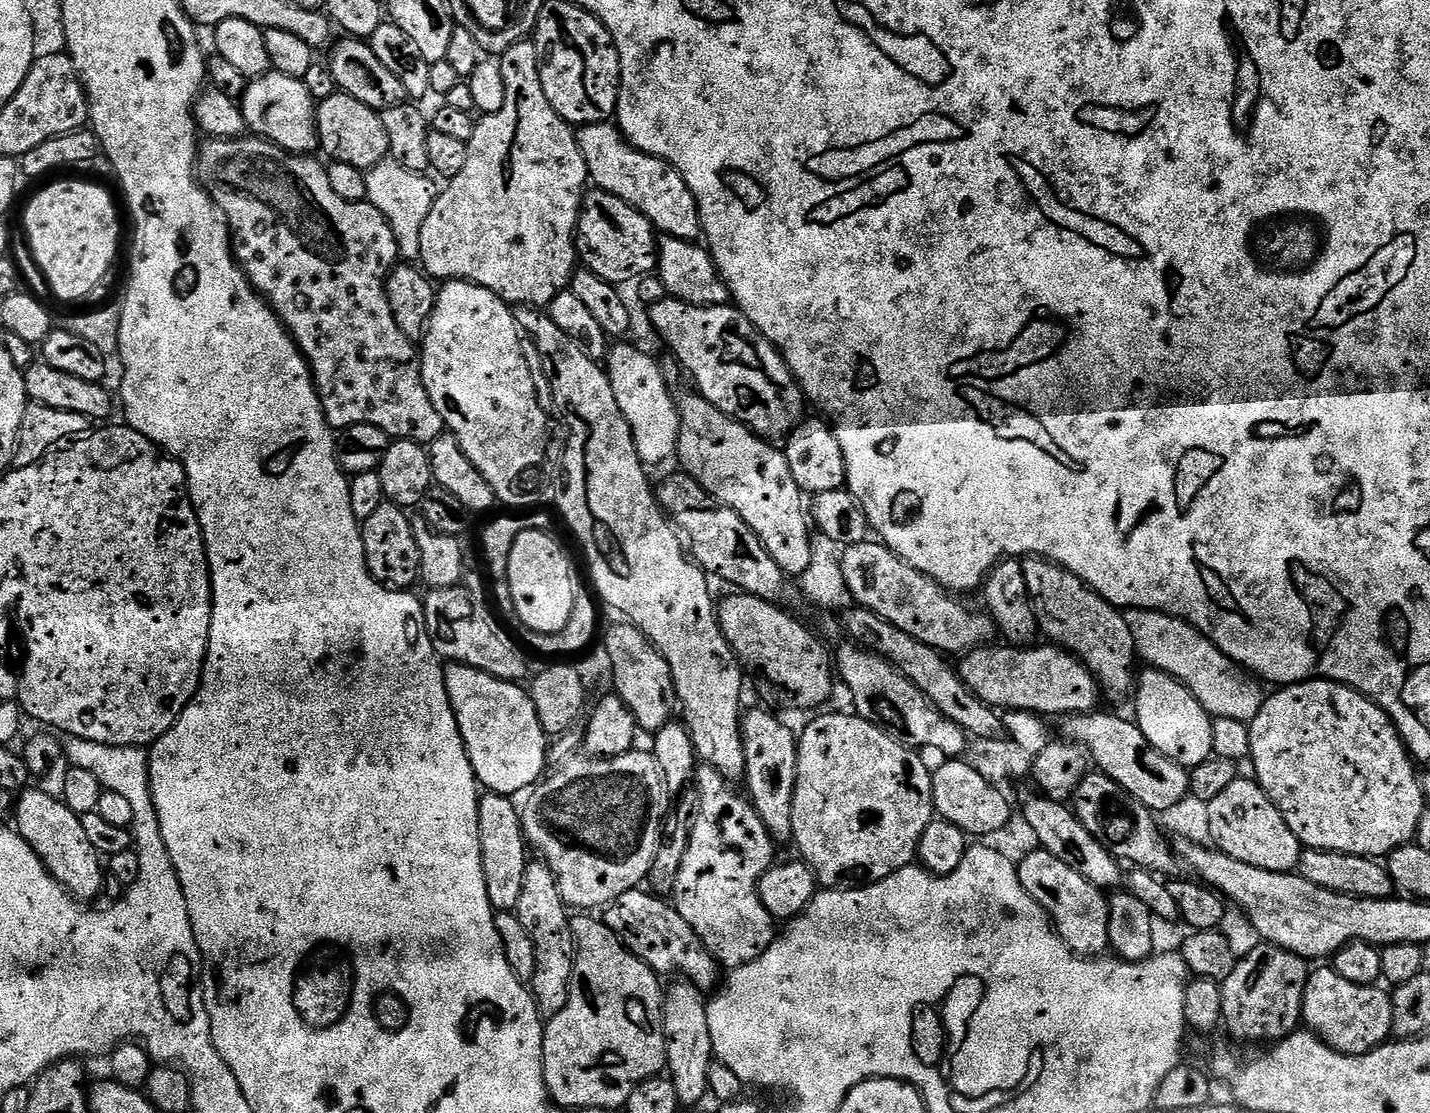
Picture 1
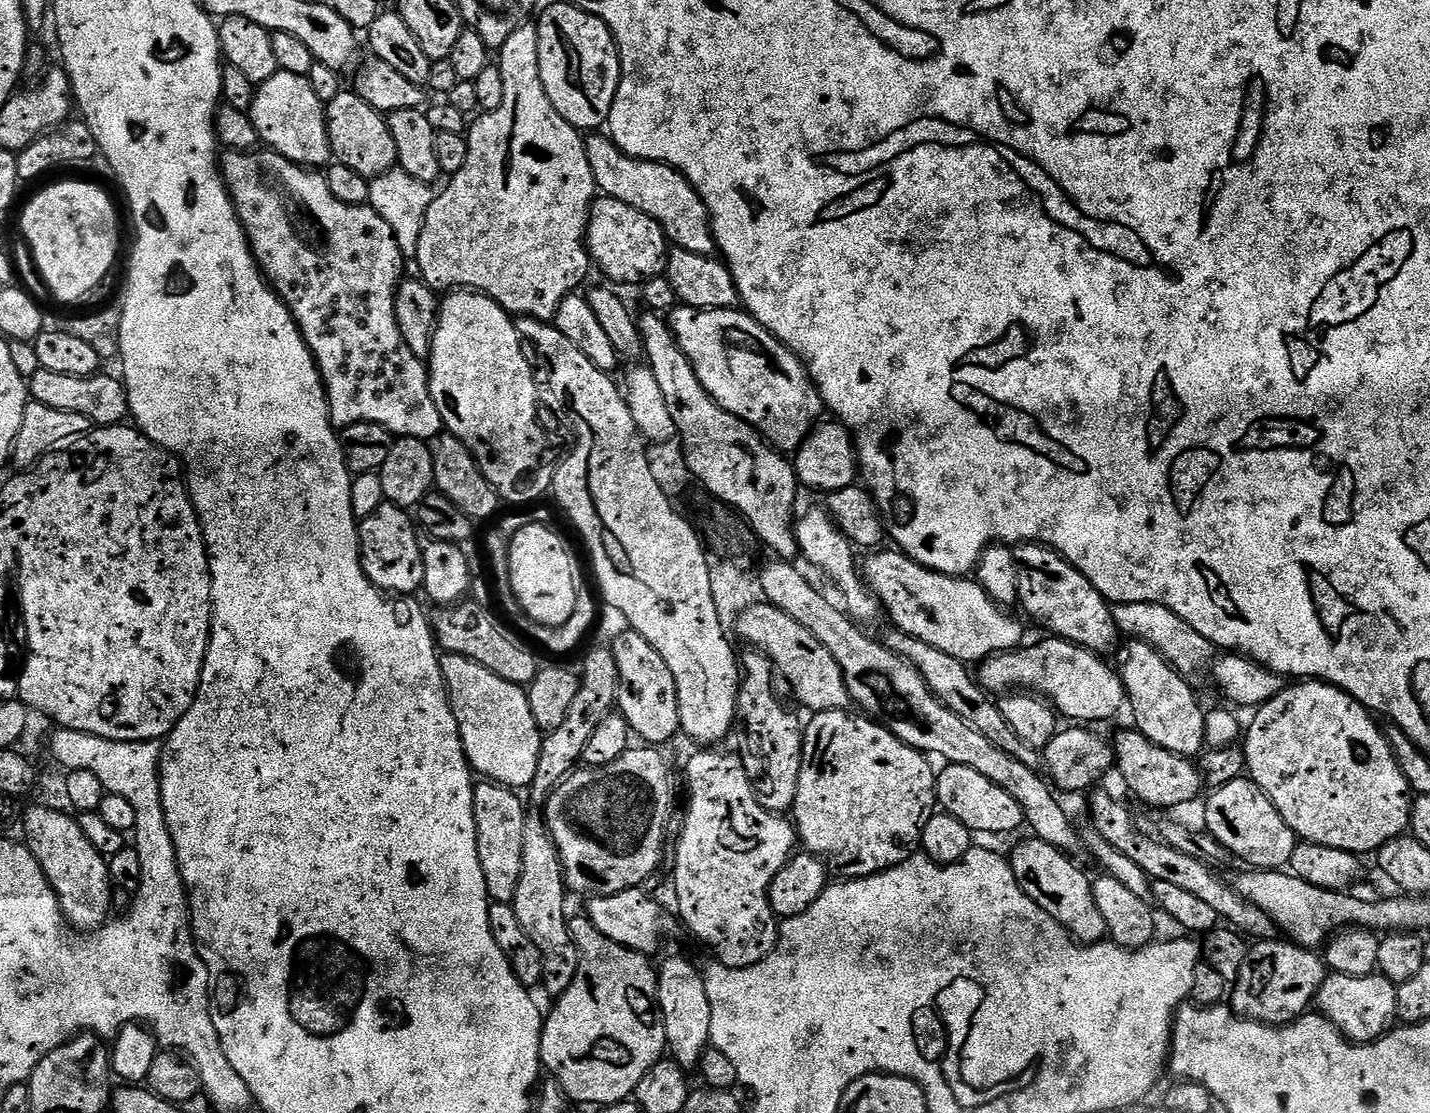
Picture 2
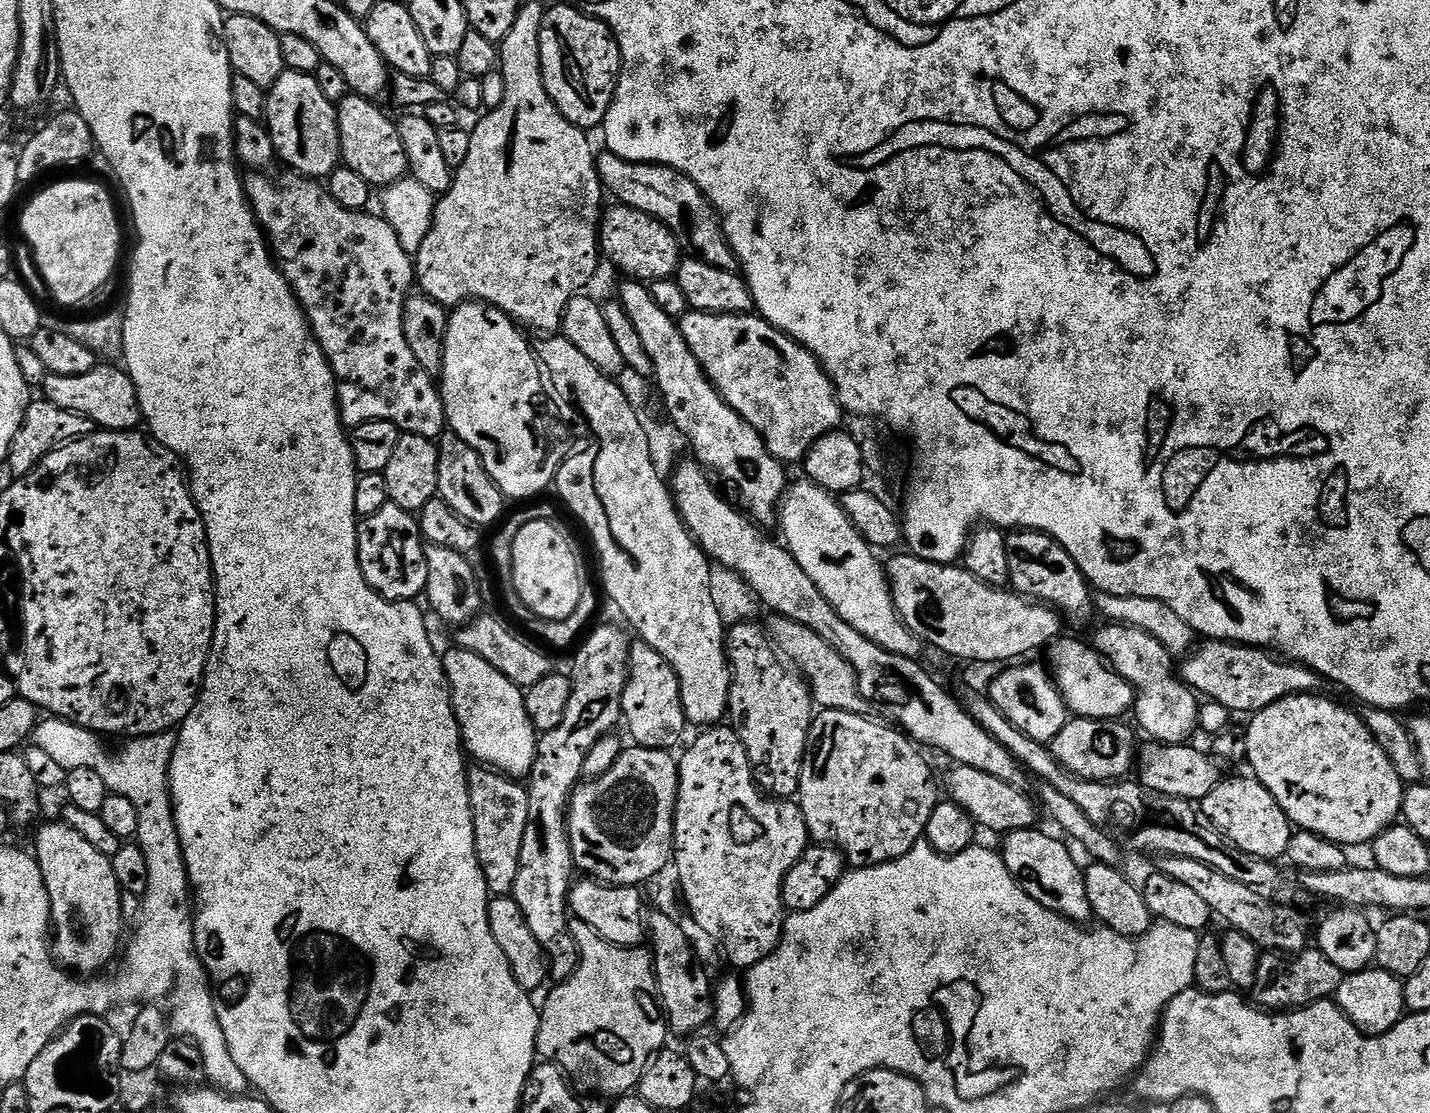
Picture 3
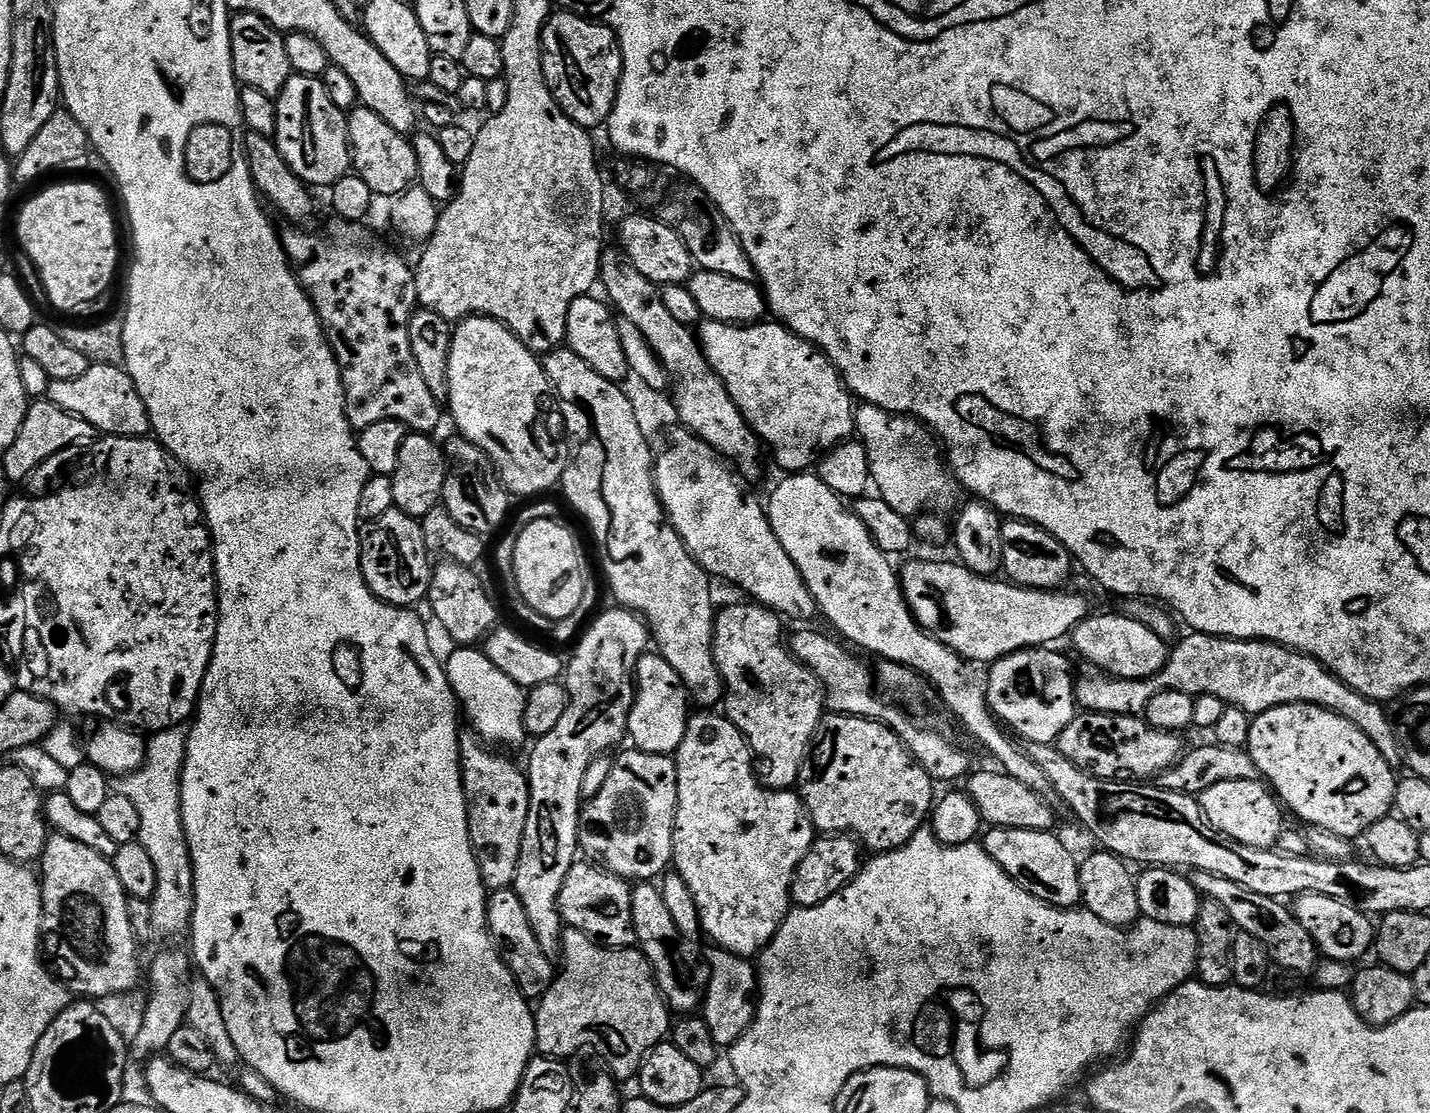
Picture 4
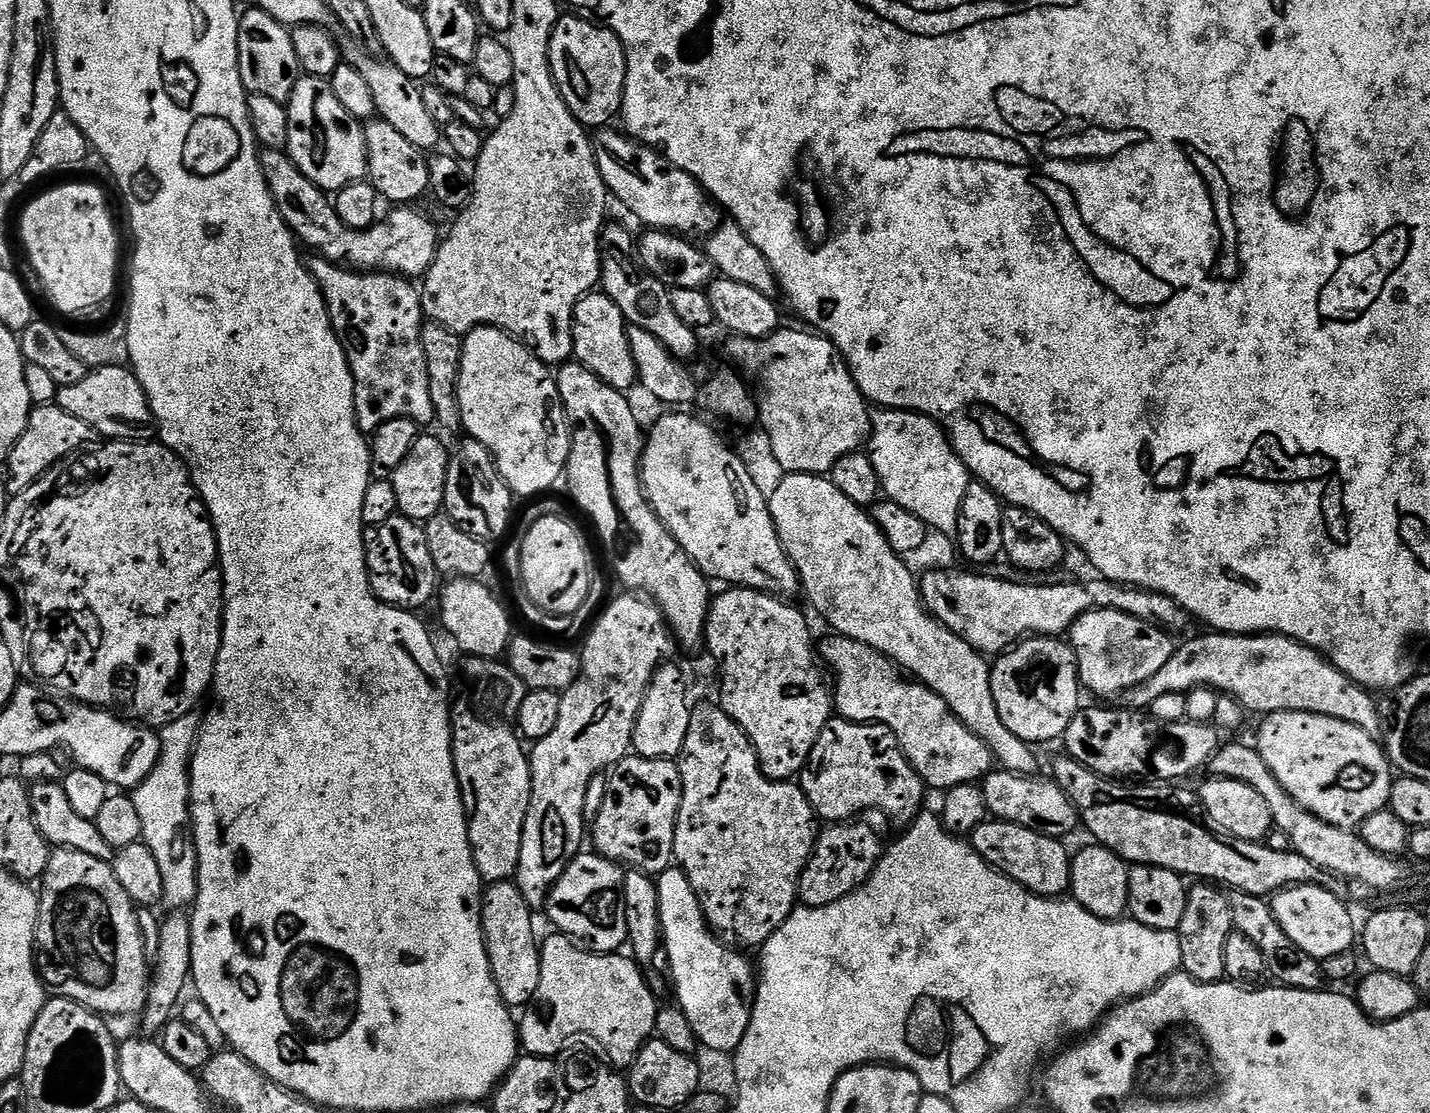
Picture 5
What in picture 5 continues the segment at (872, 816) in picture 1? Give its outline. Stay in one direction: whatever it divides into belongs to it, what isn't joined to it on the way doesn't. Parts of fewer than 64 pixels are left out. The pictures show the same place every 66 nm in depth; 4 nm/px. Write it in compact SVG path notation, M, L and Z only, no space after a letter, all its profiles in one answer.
M843 718L829 720L822 734L818 734L798 783L813 812L824 822L848 822L859 817L859 812L881 808L890 819L907 826L925 807L924 781L910 766L894 734L882 724L855 724Z

